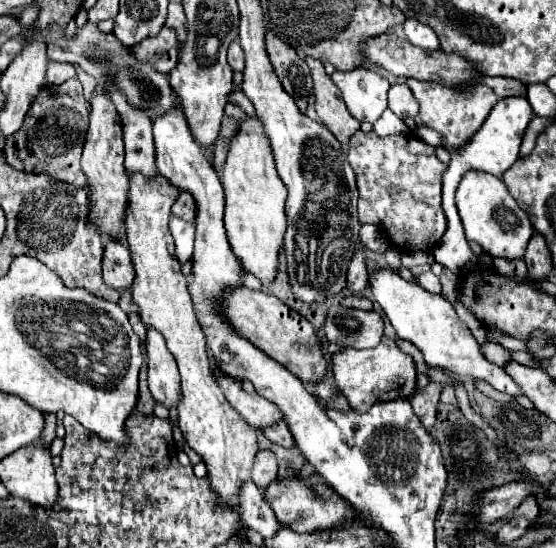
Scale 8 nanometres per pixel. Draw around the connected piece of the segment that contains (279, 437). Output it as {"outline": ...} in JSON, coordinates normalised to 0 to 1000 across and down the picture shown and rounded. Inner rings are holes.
{"outline":[[[496,770],[493,777],[478,777],[471,781],[471,792],[489,803],[493,810],[504,810],[511,818],[529,818],[529,799],[522,796],[522,785],[511,770]]]}

